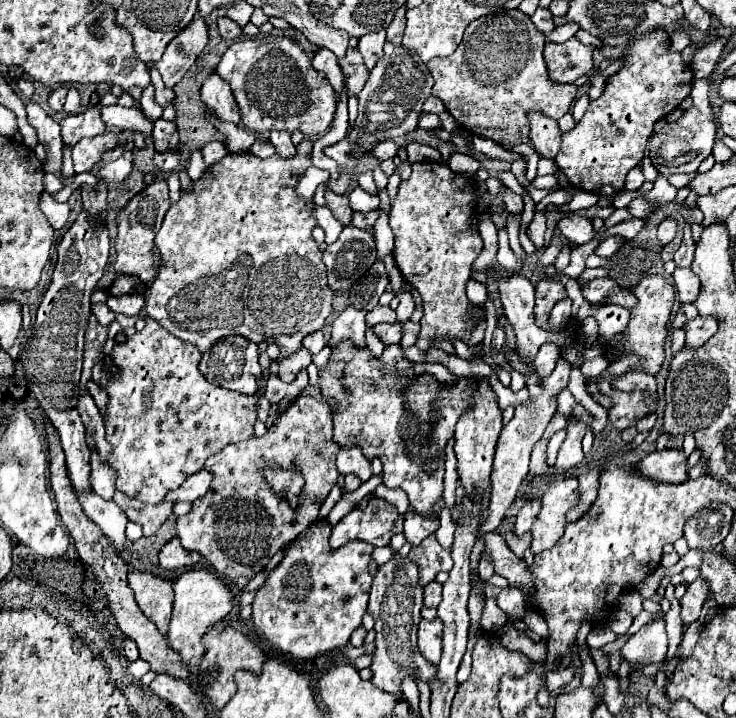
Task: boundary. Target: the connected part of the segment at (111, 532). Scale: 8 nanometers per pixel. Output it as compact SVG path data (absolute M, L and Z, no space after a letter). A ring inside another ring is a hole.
M86 494L84 498L80 498L82 510L84 514L102 530L102 534L108 538L110 546L114 548L116 554L120 554L124 550L126 544L126 524L128 524L128 516L124 514L124 510L120 510L120 506L116 502L108 502L102 500L98 494Z

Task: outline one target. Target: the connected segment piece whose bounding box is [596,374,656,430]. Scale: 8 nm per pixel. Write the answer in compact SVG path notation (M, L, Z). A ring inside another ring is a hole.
M602 374L596 382L600 394L608 396L612 400L612 406L606 408L608 410L608 420L610 426L616 430L624 430L632 424L636 424L638 418L642 418L644 414L656 410L656 396L652 398L644 398L644 394L626 394L620 392L612 386L612 382L616 380L616 376L612 374Z

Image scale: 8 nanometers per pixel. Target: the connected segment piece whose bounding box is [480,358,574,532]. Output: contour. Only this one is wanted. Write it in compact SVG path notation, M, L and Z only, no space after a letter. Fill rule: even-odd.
M560 358L560 362L556 364L554 372L548 378L540 380L540 382L544 382L544 390L540 390L536 386L536 382L532 382L532 378L526 378L526 386L528 386L528 390L532 394L532 402L524 404L524 406L516 406L514 418L504 426L504 430L500 434L500 440L498 440L498 446L496 446L494 468L492 468L492 494L490 494L490 504L488 504L490 516L488 516L488 522L480 526L482 532L492 532L492 530L496 530L502 524L506 510L514 502L516 492L518 492L520 484L524 482L524 478L528 474L530 452L532 452L534 444L542 438L542 434L544 434L550 418L556 412L554 402L552 402L552 394L556 394L556 390L562 390L568 384L568 376L570 376L572 368L574 366L570 362L566 362L564 358Z

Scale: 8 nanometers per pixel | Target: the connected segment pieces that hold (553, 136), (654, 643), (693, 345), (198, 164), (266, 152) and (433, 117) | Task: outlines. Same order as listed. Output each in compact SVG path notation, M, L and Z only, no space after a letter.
M530 114L530 130L532 130L532 146L542 158L554 158L560 148L560 130L558 122L552 118L544 118L544 114Z
M660 614L654 616L648 624L644 624L622 648L622 658L630 666L648 666L660 664L666 658L668 650L668 636L664 628L664 620Z
M696 316L692 320L686 320L686 324L682 328L686 332L688 350L696 350L718 330L718 322L716 322L716 318Z
M195 150L191 154L190 165L188 168L188 175L193 181L198 180L205 172L206 166L200 150Z
M256 140L256 142L252 144L250 152L252 152L254 156L258 156L258 158L268 158L268 156L274 154L274 146L272 146L268 140Z
M421 112L419 115L418 126L421 128L433 130L437 127L442 127L442 122L438 115L434 113Z

